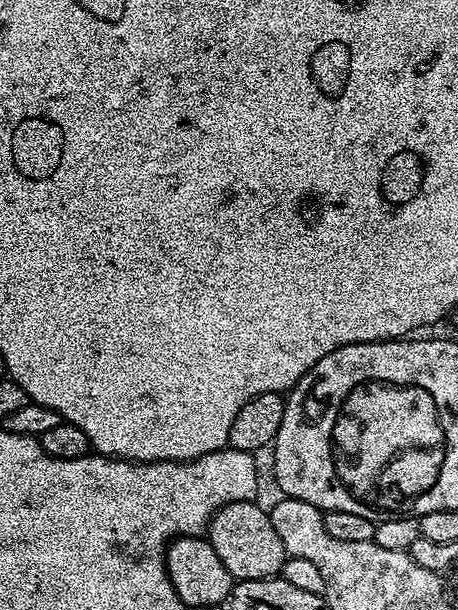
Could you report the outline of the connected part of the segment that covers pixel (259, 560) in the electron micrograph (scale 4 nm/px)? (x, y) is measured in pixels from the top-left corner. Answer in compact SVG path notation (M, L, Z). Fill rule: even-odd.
M252 500L224 505L210 519L208 539L235 581L277 577L288 559L286 547L284 542L280 542L280 534L276 534L276 526L272 526L270 514Z

